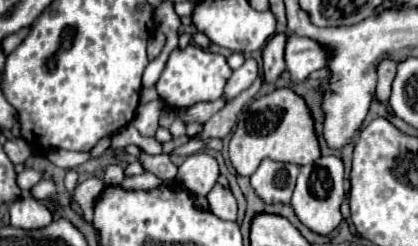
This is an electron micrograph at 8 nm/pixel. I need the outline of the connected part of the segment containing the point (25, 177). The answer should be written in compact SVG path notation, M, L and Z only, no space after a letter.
M23 170L23 172L19 172L17 174L17 186L21 188L21 190L29 190L33 184L37 184L41 180L41 172L37 172L37 170Z

